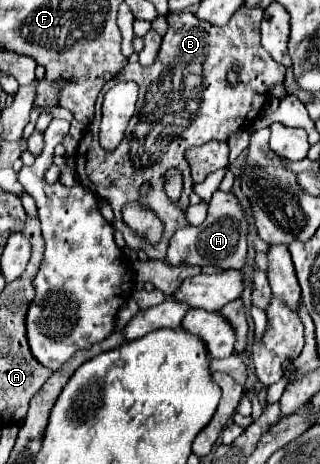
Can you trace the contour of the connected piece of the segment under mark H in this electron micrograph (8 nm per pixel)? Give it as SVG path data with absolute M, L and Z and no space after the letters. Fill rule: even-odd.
M217 190L209 202L209 212L205 222L201 226L185 226L183 230L177 230L169 244L165 260L173 266L213 264L217 268L243 268L247 262L247 234L249 234L247 214L241 208L239 198L233 192Z

